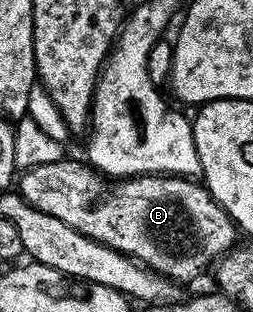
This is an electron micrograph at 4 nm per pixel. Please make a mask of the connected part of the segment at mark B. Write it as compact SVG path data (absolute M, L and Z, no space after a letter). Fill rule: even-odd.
M62 159L24 169L17 181L17 192L33 207L37 207L37 211L45 211L53 215L53 219L69 223L69 227L81 231L81 235L92 237L102 245L108 245L118 253L132 257L140 265L176 283L197 280L199 273L205 272L207 268L208 272L219 258L235 248L235 221L221 207L221 203L213 199L207 186L198 180L189 177L148 175L114 181L97 175L90 164L80 161Z

